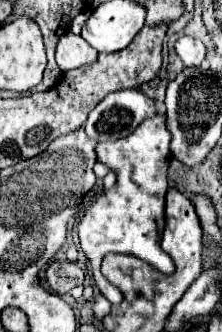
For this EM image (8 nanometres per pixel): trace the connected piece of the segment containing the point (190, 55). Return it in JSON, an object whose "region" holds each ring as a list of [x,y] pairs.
{"region":[[[186,35],[174,43],[174,49],[176,49],[176,55],[182,59],[184,67],[200,67],[206,55],[204,43]]]}

